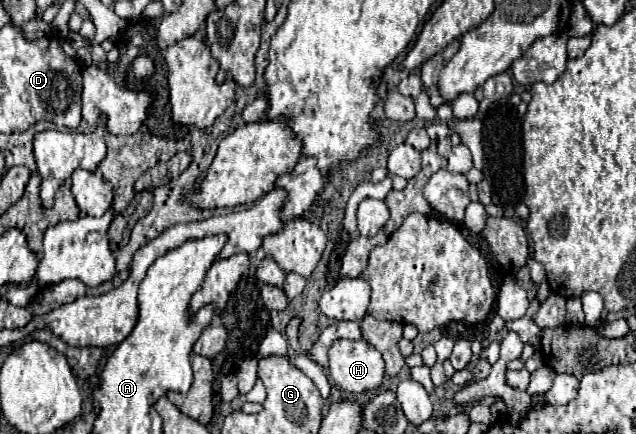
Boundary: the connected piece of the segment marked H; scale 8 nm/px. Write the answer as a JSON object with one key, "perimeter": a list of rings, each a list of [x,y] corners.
{"perimeter":[[[338,339],[328,351],[330,377],[348,393],[362,393],[376,389],[386,373],[384,359],[364,339]]]}

